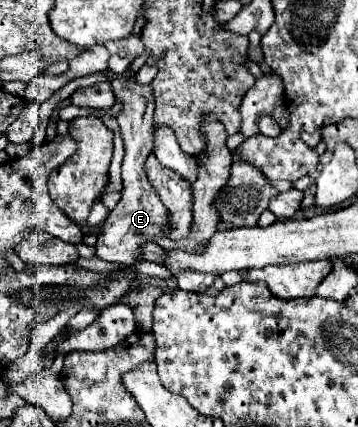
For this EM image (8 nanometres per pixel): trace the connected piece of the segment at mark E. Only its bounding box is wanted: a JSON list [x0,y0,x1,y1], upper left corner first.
[95,79,167,263]

